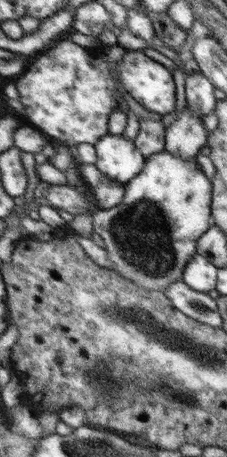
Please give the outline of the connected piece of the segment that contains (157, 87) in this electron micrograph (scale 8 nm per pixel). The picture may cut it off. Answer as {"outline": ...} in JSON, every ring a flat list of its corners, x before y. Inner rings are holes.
{"outline":[[126,51,118,68,120,86,150,112,166,115,176,106,172,74,142,52]]}

